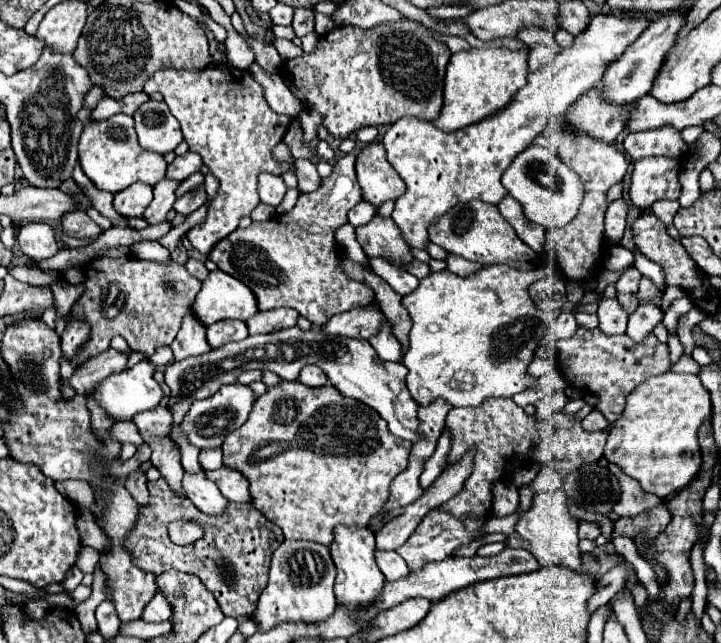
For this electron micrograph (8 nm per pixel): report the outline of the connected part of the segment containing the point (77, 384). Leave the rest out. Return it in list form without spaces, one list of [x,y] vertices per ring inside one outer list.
[[[111,348],[95,358],[89,358],[81,366],[77,366],[73,376],[67,382],[75,390],[75,394],[89,394],[93,386],[99,384],[103,378],[123,372],[125,364],[127,364],[127,356]]]

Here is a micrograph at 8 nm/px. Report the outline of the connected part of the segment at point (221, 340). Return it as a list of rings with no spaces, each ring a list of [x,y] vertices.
[[[215,322],[207,328],[207,342],[211,348],[223,346],[231,340],[243,340],[247,338],[247,326],[245,322]]]

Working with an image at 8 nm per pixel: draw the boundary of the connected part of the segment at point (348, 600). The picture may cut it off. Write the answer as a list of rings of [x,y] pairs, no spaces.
[[[347,526],[335,528],[335,540],[331,544],[331,556],[337,566],[337,580],[335,580],[335,596],[341,606],[347,610],[367,610],[381,602],[385,576],[381,574],[375,562],[375,534],[369,528],[349,530]]]

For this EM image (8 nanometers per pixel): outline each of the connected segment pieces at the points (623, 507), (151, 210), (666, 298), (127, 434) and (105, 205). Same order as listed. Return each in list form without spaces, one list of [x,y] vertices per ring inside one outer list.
[[[609,463],[608,469],[616,478],[619,478],[619,484],[621,484],[621,500],[613,508],[615,514],[635,516],[643,510],[651,510],[657,504],[661,504],[661,498],[653,494],[645,494],[641,486],[637,486],[637,482],[633,482],[633,478],[629,478],[617,465]]]
[[[163,178],[161,182],[155,184],[155,198],[149,204],[149,208],[145,210],[145,218],[149,224],[157,224],[163,222],[167,212],[173,208],[173,202],[177,200],[177,188],[181,186],[181,182],[173,182],[173,178]]]
[[[669,286],[665,292],[663,292],[663,298],[661,298],[661,308],[667,310],[667,306],[675,300],[675,298],[681,298],[681,296],[687,296],[687,292],[679,292],[679,286]]]
[[[117,422],[117,424],[113,424],[113,428],[111,428],[109,434],[111,434],[113,440],[117,440],[117,442],[121,442],[121,444],[131,442],[131,444],[135,444],[137,448],[145,444],[145,440],[141,438],[141,432],[137,430],[137,426],[135,426],[133,422]]]
[[[77,164],[73,168],[73,180],[77,182],[77,186],[83,190],[83,194],[91,200],[91,206],[95,210],[99,210],[107,220],[111,220],[113,226],[119,226],[119,228],[129,228],[127,226],[127,218],[117,214],[115,206],[113,206],[113,194],[109,192],[103,192],[103,190],[97,190],[97,186],[93,186],[93,182],[85,176],[85,172],[81,170],[81,166]]]

